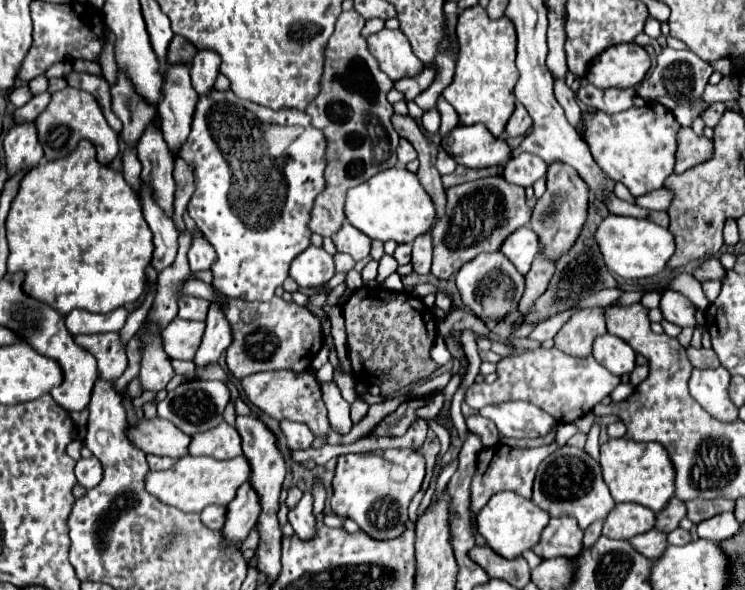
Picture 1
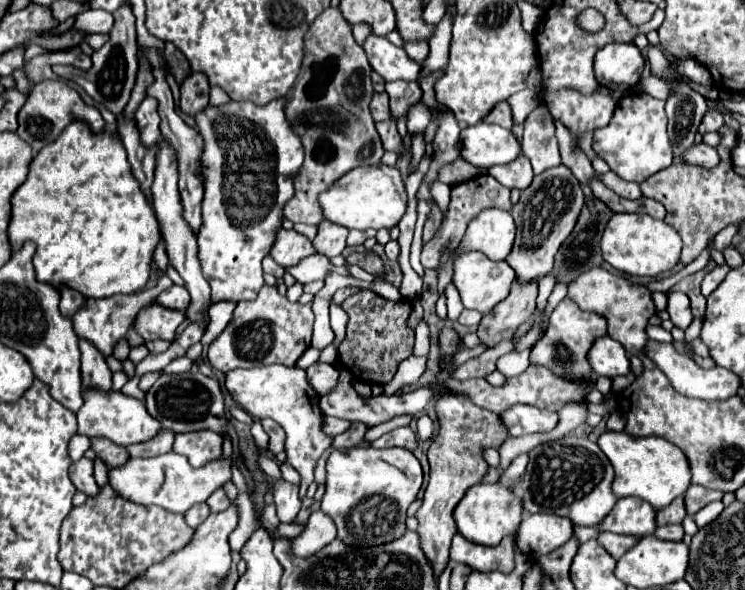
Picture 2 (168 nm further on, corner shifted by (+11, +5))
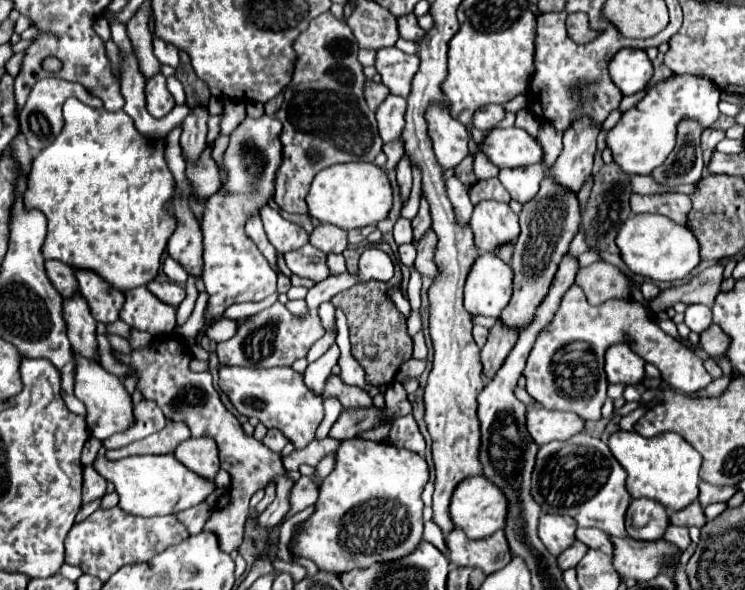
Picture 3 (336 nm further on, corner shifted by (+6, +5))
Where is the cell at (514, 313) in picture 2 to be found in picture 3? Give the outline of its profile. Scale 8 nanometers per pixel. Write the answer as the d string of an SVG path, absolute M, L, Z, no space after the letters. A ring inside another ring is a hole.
M500 321L490 329L488 343L482 347L482 365L484 365L482 373L488 381L494 379L498 367L502 367L506 355L512 351L516 341L518 341L518 333L510 331L508 327L502 327Z

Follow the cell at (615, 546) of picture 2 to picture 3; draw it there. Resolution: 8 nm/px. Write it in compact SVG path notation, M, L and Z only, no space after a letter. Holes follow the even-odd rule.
M578 529L576 539L586 543L586 547L598 549L598 551L602 551L606 555L612 555L612 551L614 551L612 541L608 539L608 535L604 531L598 531L598 529Z

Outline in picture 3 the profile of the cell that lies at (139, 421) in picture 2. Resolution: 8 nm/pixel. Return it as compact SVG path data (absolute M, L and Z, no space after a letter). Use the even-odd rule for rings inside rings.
M74 353L76 357L76 369L74 369L74 395L86 405L88 415L86 415L86 423L90 429L90 435L104 441L114 433L126 431L128 425L132 425L134 415L132 415L132 397L126 393L122 381L108 373L98 359L86 359L78 353Z

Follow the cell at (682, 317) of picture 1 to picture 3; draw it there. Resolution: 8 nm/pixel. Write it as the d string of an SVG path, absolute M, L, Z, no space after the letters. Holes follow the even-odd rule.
M688 305L684 323L686 323L686 325L690 327L690 331L694 331L694 333L706 331L706 327L710 327L710 323L712 323L710 307L706 307L706 305Z

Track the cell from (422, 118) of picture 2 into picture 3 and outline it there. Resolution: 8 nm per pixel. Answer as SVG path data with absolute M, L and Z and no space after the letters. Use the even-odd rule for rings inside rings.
M402 159L396 167L396 181L400 187L400 195L402 195L402 205L408 201L410 197L410 189L412 189L412 171L410 171L410 159Z

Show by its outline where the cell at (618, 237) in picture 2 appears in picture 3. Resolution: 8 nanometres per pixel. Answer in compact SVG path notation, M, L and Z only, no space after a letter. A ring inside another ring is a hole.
M630 215L616 237L616 245L620 247L620 255L632 273L654 281L680 281L700 263L700 247L694 233L664 215Z

